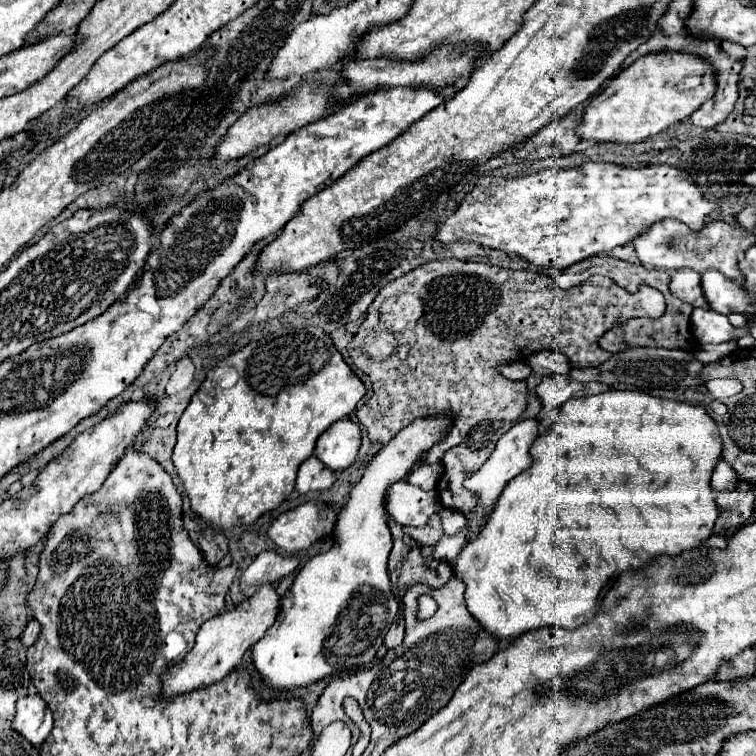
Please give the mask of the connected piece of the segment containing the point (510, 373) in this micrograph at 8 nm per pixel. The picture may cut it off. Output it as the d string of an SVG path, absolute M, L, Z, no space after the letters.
M518 361L512 365L504 365L504 369L500 369L500 373L508 379L526 379L532 373L532 369L530 369L530 365Z

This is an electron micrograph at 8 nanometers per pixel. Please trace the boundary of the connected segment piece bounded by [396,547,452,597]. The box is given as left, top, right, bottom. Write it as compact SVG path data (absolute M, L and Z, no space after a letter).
M412 547L398 565L398 579L396 589L402 597L406 587L412 583L424 583L428 587L442 587L452 577L452 567L448 563L440 563L438 567L424 561L420 547Z

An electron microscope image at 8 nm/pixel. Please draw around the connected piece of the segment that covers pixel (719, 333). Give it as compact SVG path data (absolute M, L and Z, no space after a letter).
M694 309L690 317L690 331L698 345L724 343L738 337L738 331L728 323L728 317L712 309Z

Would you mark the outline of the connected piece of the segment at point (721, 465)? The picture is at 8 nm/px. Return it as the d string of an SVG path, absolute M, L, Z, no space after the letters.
M720 459L716 463L716 467L714 467L714 473L712 473L712 487L720 489L720 491L734 489L736 487L736 479L738 479L736 471L724 459Z

